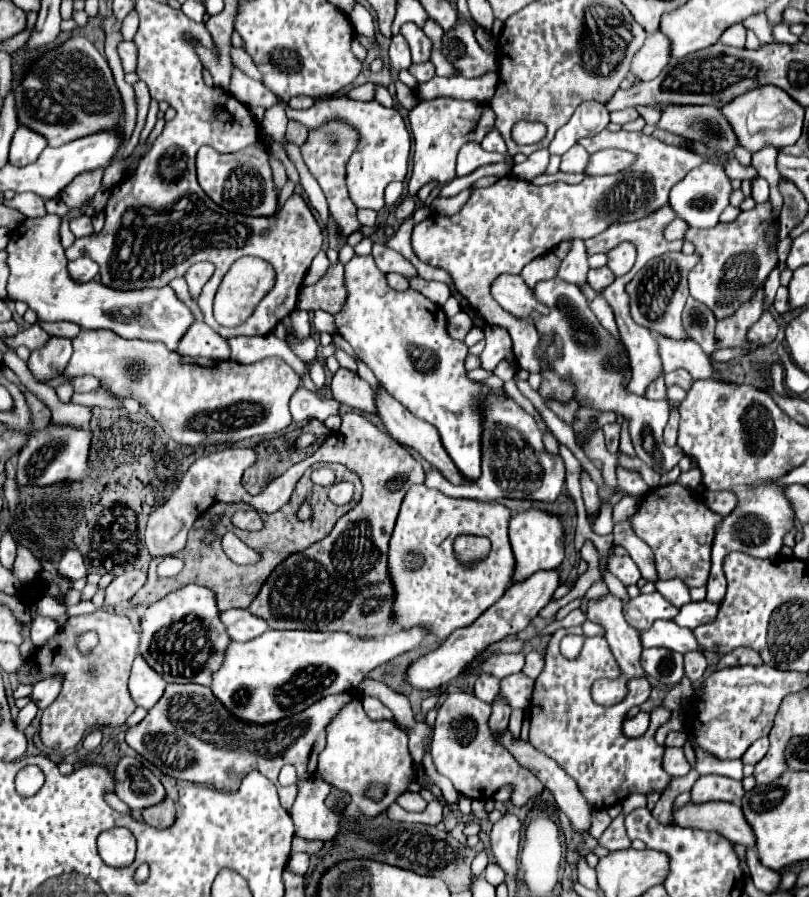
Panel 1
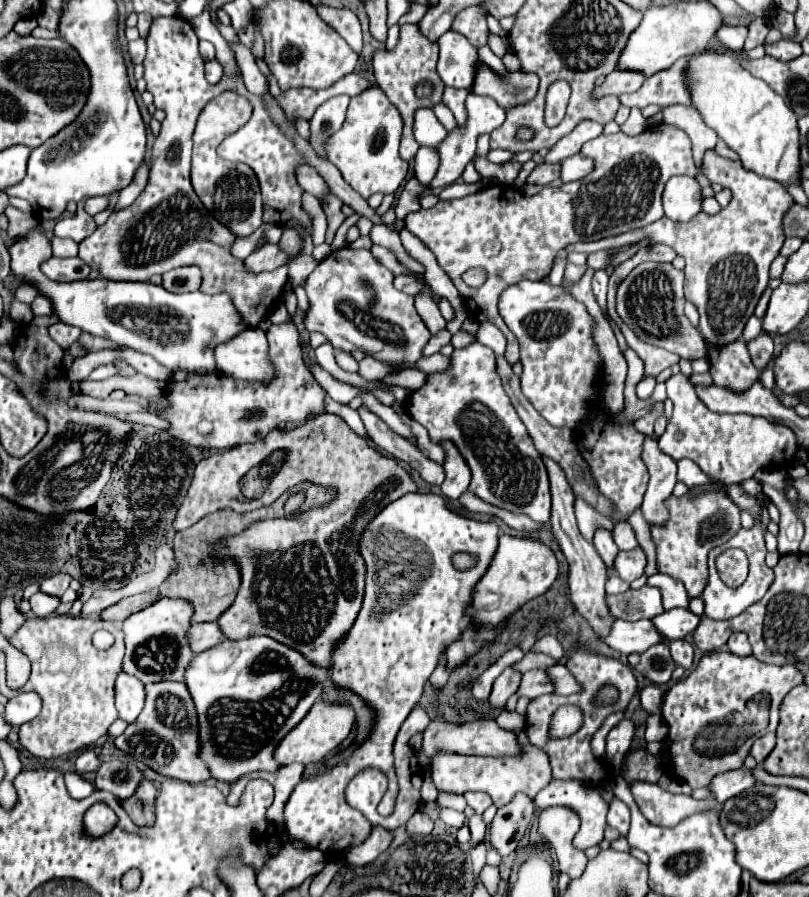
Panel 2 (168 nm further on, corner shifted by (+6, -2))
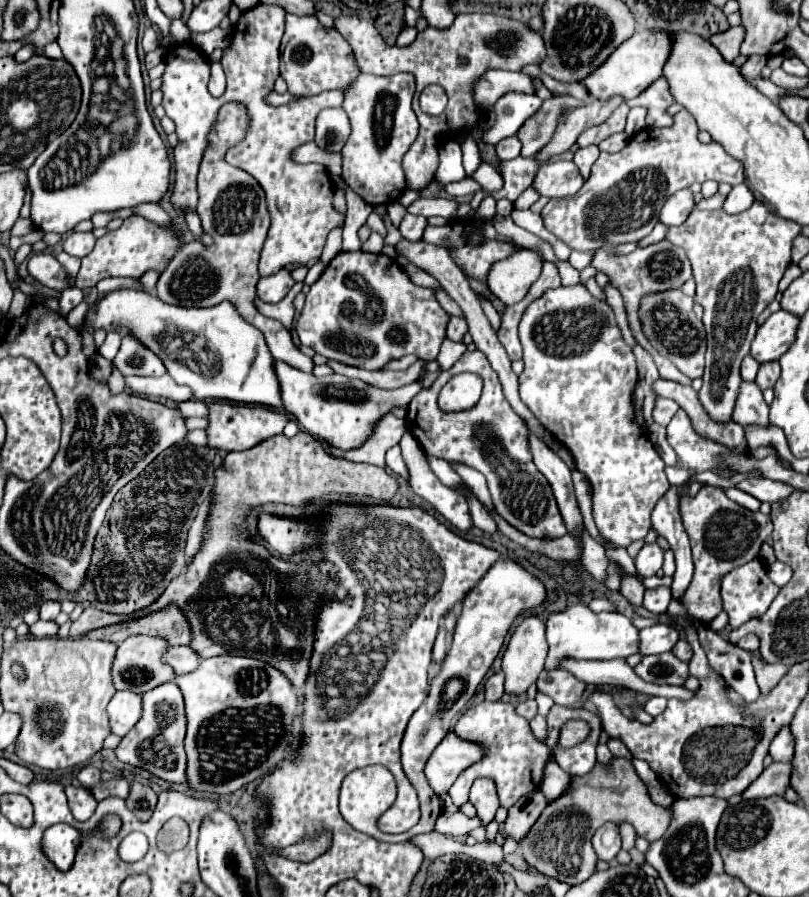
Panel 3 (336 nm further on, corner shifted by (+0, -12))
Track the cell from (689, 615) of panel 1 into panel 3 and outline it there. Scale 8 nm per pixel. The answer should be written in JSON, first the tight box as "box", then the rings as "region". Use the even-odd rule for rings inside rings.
{"box":[641,624,681,654],"region":[[[657,624],[651,628],[641,630],[641,654],[661,654],[667,650],[673,650],[677,640],[681,638],[679,630],[667,624]]]}

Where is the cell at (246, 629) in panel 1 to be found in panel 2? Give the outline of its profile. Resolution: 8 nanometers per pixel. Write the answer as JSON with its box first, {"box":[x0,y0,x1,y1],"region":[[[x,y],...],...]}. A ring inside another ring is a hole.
{"box":[187,622,223,654],"region":[[[207,622],[207,624],[193,624],[189,630],[187,630],[187,642],[189,642],[189,648],[193,654],[199,654],[207,648],[211,648],[213,644],[217,644],[223,634],[219,632],[217,624],[215,622]]]}

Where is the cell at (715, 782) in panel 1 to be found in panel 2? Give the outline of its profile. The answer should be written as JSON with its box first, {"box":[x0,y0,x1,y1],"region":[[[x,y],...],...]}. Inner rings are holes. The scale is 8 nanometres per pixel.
{"box":[711,768,755,802],"region":[[[739,768],[735,772],[723,772],[719,776],[715,776],[715,780],[711,782],[711,792],[715,796],[717,802],[725,802],[731,796],[737,796],[739,792],[751,788],[755,784],[755,776],[749,768]]]}

